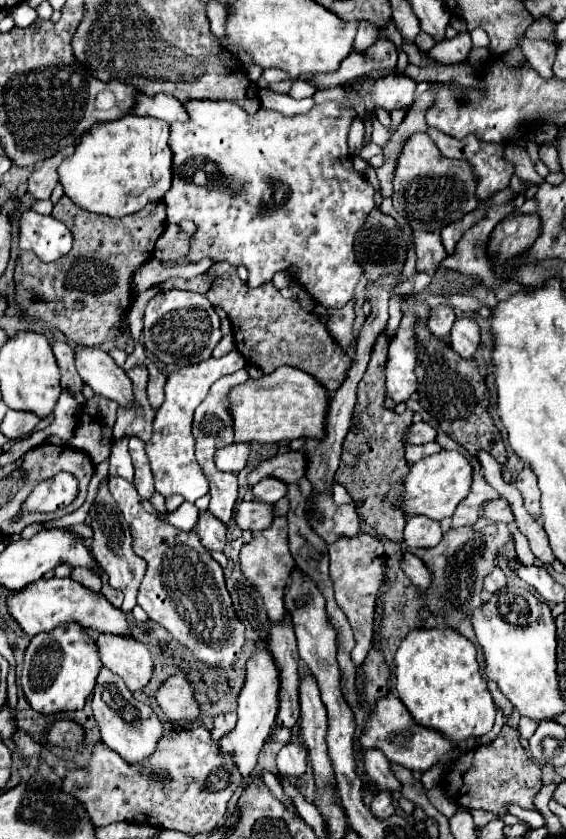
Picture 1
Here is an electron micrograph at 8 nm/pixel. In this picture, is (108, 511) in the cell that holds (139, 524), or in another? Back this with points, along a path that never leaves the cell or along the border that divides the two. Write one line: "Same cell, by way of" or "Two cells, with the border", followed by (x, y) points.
Two cells, with the border (108, 482), (109, 491), (115, 498), (129, 526), (133, 538), (133, 551), (147, 562), (147, 572), (137, 595), (138, 604)

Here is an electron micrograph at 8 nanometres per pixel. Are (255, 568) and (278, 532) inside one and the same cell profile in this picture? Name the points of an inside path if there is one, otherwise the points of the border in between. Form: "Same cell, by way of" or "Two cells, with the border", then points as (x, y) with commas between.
Same cell, by way of (266, 552)

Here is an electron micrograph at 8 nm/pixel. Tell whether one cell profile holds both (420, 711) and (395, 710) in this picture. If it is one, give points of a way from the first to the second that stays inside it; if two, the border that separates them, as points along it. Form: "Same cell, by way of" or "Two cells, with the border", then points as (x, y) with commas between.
Two cells, with the border (393, 691), (419, 725), (436, 729), (439, 733), (442, 733), (442, 736), (447, 736), (447, 739), (456, 742)

